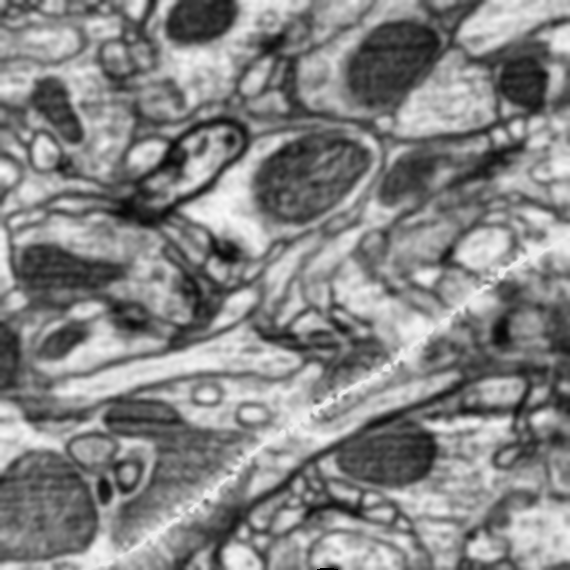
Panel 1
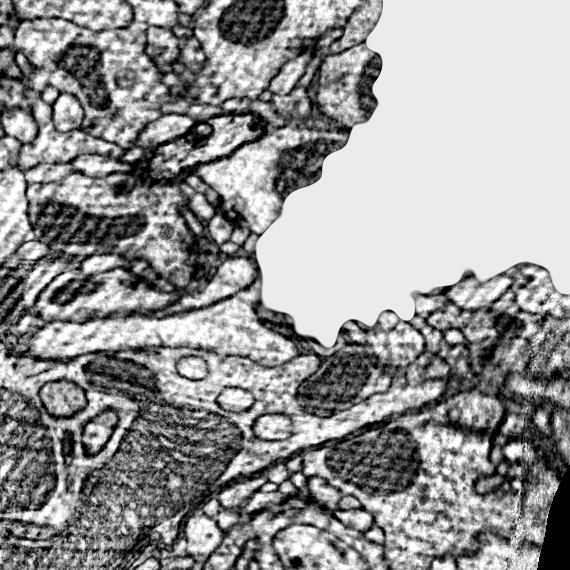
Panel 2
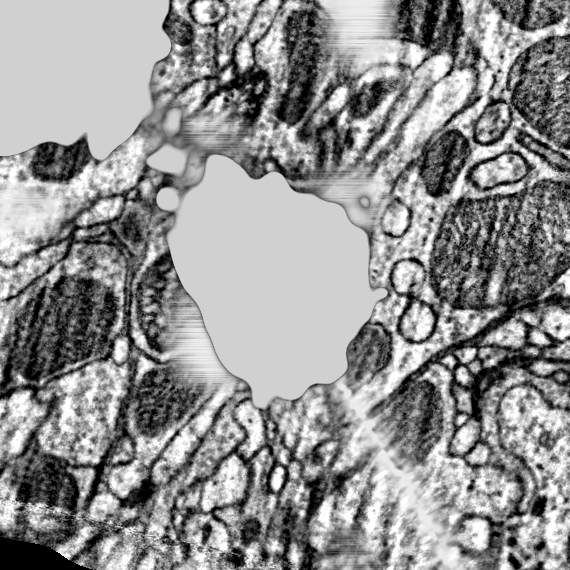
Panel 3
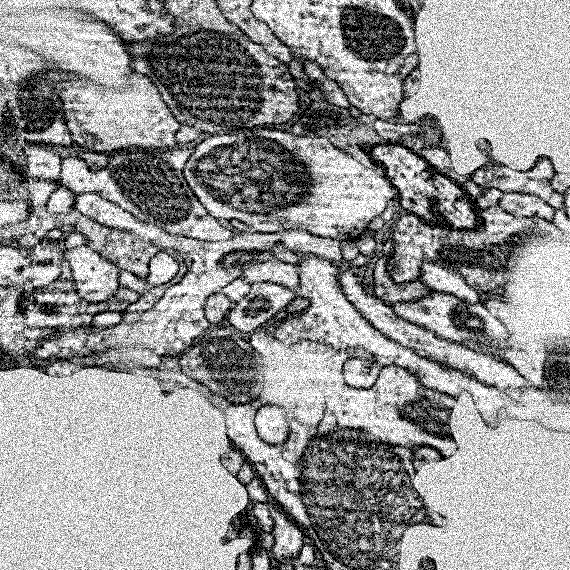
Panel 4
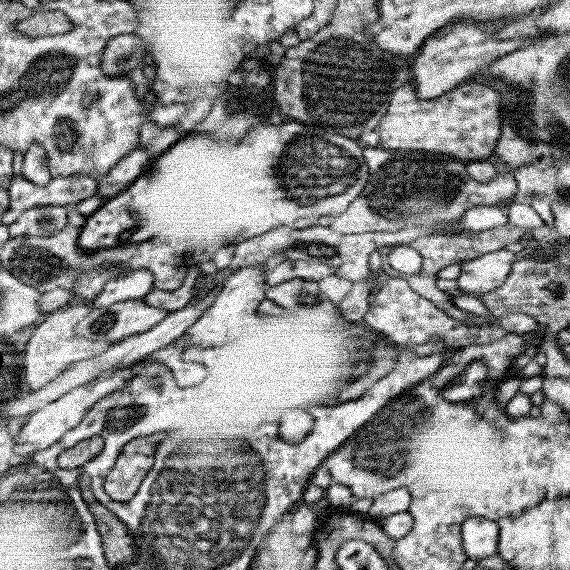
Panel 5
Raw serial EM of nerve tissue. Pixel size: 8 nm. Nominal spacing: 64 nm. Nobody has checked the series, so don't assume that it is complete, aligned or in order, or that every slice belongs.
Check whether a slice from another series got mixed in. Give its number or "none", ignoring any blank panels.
none

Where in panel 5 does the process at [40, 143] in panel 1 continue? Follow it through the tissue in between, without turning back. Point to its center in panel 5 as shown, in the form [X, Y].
[35, 167]

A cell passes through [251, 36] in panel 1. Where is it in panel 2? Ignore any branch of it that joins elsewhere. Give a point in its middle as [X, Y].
[276, 6]

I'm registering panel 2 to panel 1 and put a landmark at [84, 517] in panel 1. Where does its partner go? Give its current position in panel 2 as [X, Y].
[42, 477]

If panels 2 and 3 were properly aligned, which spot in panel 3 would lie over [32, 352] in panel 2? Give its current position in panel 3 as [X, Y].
[465, 82]

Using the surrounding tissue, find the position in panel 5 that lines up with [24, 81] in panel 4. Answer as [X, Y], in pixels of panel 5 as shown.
[526, 83]

